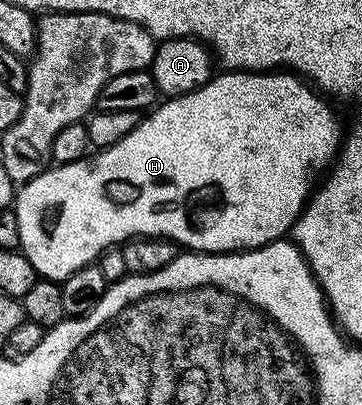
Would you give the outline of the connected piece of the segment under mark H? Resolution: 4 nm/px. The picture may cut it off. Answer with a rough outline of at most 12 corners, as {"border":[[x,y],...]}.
{"border":[[290,71],[212,75],[18,189],[61,282],[140,236],[295,227],[341,147]]}

